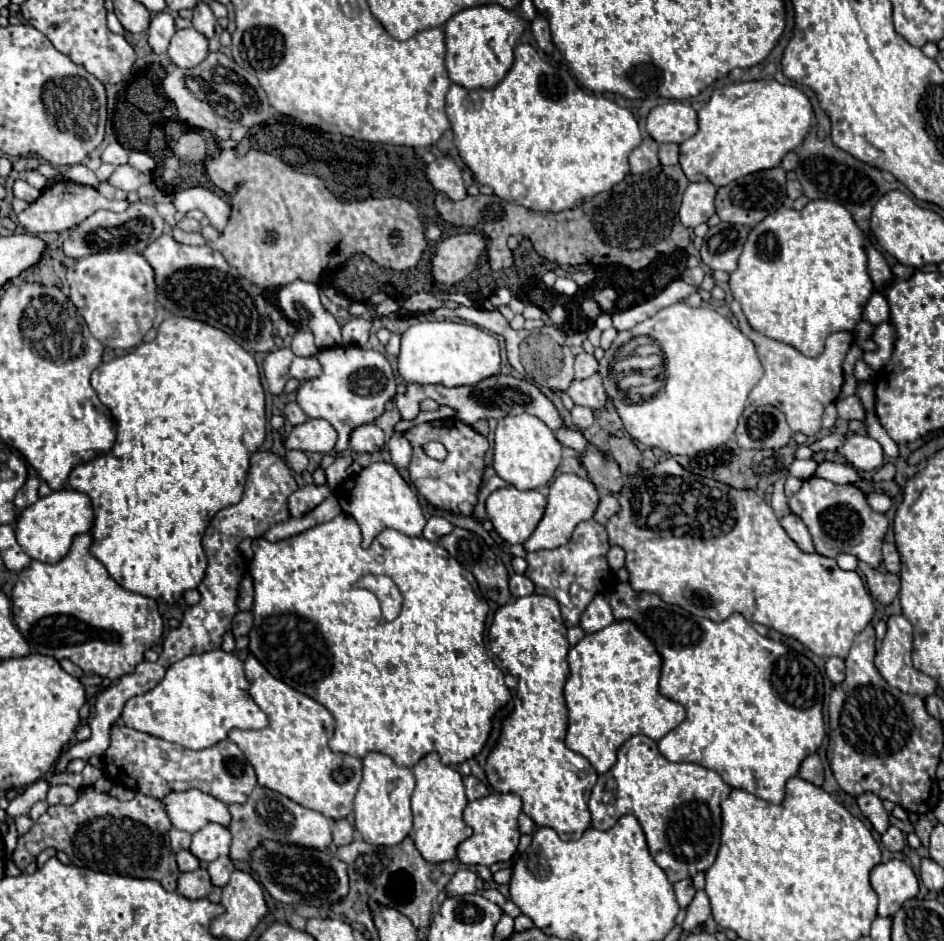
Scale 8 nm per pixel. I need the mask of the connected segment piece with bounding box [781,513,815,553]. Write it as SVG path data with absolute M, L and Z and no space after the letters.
M789 513L787 517L781 519L781 527L787 531L787 535L795 541L795 545L803 551L803 553L813 553L813 541L809 535L809 529L803 525L803 521L799 517L795 517L793 513Z

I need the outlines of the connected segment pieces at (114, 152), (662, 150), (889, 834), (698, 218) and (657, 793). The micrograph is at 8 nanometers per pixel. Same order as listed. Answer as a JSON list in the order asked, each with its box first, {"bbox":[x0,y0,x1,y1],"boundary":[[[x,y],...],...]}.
[{"bbox":[101,143,127,165],"boundary":[[[111,143],[101,153],[101,161],[103,163],[113,163],[113,165],[123,165],[123,163],[127,163],[127,151],[119,143]]]},{"bbox":[659,143,679,165],"boundary":[[[663,143],[659,147],[659,161],[663,165],[677,165],[679,163],[679,145],[675,145],[675,143]]]},{"bbox":[881,827,905,853],"boundary":[[[889,827],[883,835],[881,835],[881,843],[887,851],[891,853],[897,853],[897,851],[903,851],[905,847],[905,835],[897,829],[897,827]]]},{"bbox":[679,181,717,229],"boundary":[[[709,181],[705,183],[689,183],[689,187],[683,193],[681,209],[679,209],[679,219],[685,227],[693,229],[701,223],[707,223],[707,219],[715,213],[715,199],[717,187]]]},{"bbox":[589,735,731,881],"boundary":[[[635,735],[619,747],[617,763],[607,773],[599,775],[593,787],[589,799],[591,825],[607,831],[619,817],[627,813],[635,815],[645,831],[655,863],[665,871],[669,881],[681,881],[713,865],[721,835],[719,803],[729,793],[731,787],[719,773],[697,763],[671,763],[659,753],[653,739]]]}]

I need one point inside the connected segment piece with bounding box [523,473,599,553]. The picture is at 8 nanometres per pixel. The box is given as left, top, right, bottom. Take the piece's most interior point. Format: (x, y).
(571, 499)

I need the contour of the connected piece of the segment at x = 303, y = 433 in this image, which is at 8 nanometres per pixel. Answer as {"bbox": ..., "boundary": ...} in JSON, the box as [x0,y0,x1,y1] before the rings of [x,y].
{"bbox":[287,419,337,453],"boundary":[[[307,419],[301,425],[295,425],[287,435],[287,449],[299,449],[305,453],[331,453],[337,441],[337,433],[329,421]]]}

